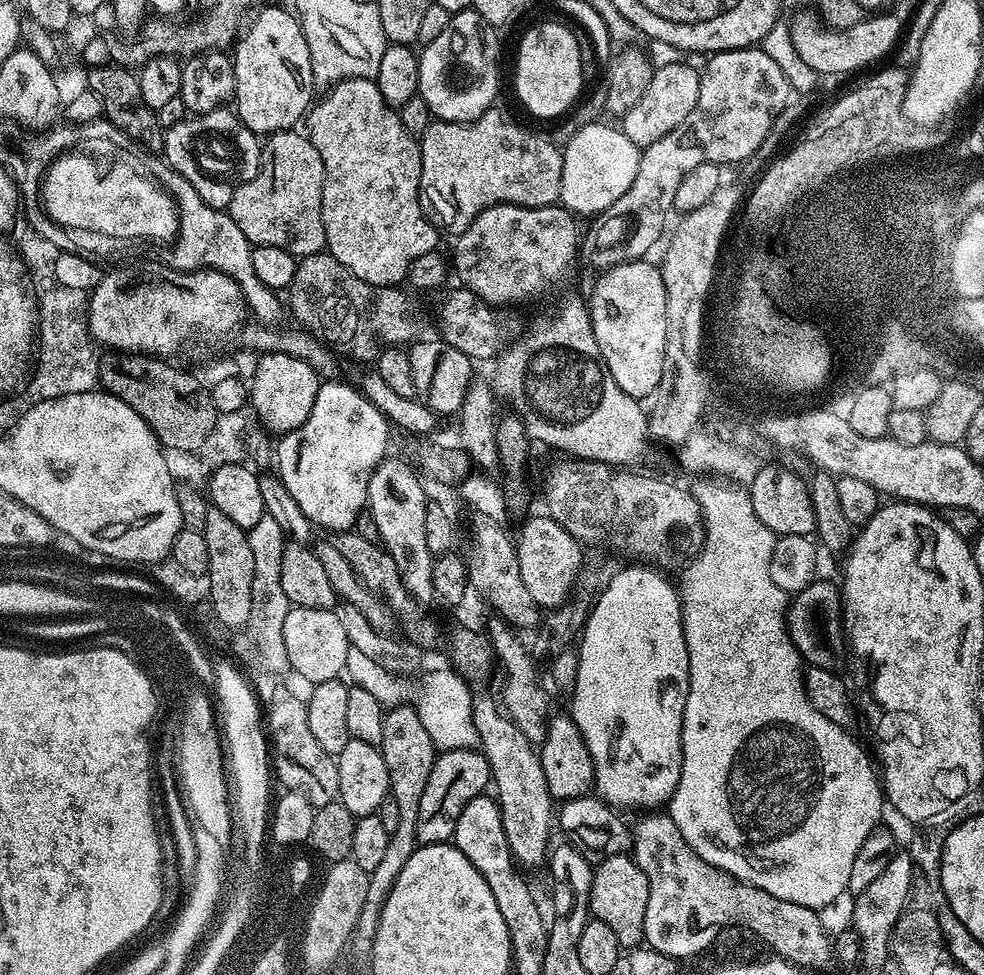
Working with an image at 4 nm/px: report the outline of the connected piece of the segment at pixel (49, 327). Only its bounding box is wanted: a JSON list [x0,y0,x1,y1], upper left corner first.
[23,284,99,405]

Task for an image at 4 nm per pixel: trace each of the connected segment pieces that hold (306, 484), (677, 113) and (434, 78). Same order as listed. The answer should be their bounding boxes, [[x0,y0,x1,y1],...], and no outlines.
[[276,382,390,534],[622,62,701,150],[418,10,500,124]]

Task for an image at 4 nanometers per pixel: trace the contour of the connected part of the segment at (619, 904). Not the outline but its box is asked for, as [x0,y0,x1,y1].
[588,855,650,950]

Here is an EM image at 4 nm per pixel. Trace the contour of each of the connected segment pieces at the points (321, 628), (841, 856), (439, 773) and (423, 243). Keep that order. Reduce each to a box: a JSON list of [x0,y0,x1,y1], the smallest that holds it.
[[282,607,349,685],[666,474,886,910],[417,747,491,845],[306,78,441,288]]

